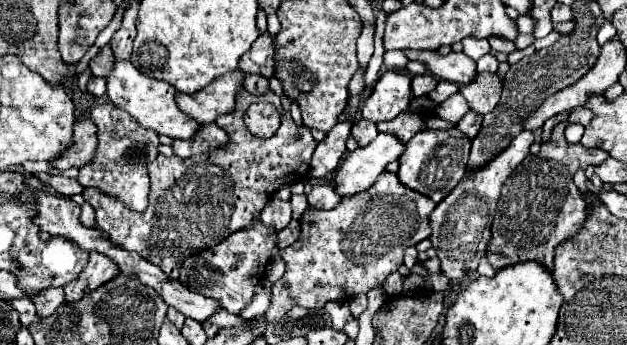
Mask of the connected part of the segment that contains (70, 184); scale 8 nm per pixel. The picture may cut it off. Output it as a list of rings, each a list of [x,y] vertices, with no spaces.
[[[35,173],[33,177],[37,177],[39,181],[43,181],[43,183],[51,185],[57,193],[61,193],[61,195],[65,195],[65,197],[69,197],[69,195],[77,195],[77,193],[81,193],[81,191],[83,191],[83,187],[81,187],[75,179],[67,179],[67,177],[63,177],[63,175]]]

